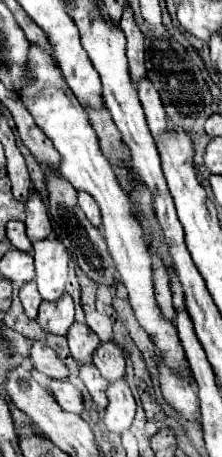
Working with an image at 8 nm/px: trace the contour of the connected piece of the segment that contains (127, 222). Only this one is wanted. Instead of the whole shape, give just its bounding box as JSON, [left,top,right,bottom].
[18,43,190,375]

